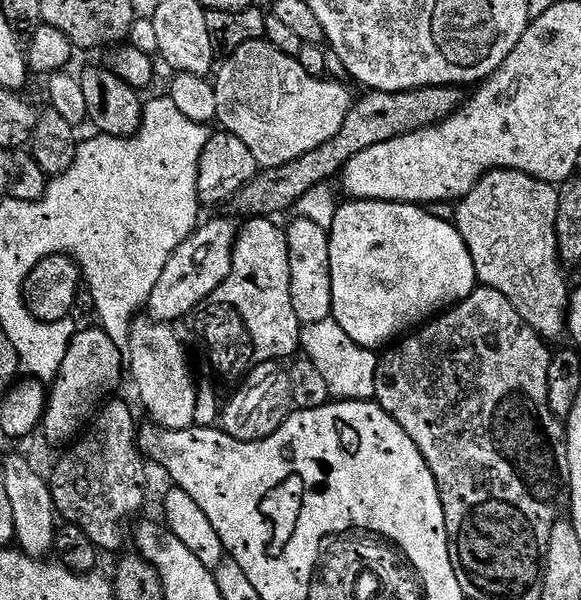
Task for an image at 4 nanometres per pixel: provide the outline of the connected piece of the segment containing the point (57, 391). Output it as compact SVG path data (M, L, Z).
M81 327L66 350L62 370L51 381L48 406L44 410L42 433L52 444L73 443L85 431L86 425L100 411L120 384L120 375L126 372L125 353L116 345L111 331Z

